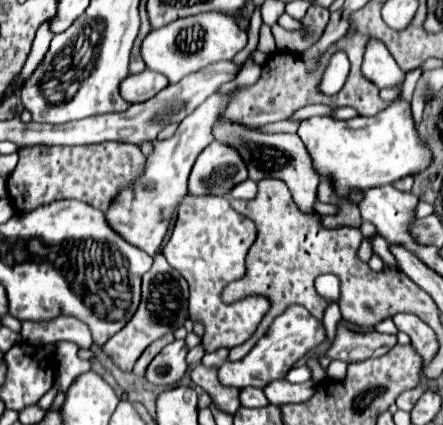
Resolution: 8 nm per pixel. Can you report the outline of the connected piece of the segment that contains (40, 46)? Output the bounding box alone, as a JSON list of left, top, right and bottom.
[22,21,54,79]

